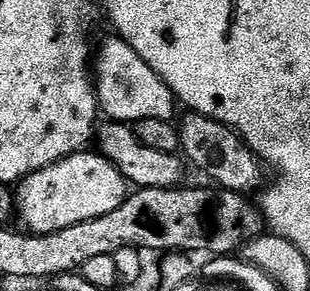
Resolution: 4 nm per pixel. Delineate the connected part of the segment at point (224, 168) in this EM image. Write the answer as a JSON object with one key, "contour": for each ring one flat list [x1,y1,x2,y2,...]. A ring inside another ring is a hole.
{"contour":[[187,112,184,115,184,118,180,117,177,122,179,148,182,157,190,165,192,162,207,177,204,179,210,180,218,189,246,195,250,195,251,190,258,191,264,185,264,163,260,162,259,157,247,147,240,134,212,118,194,112]]}

